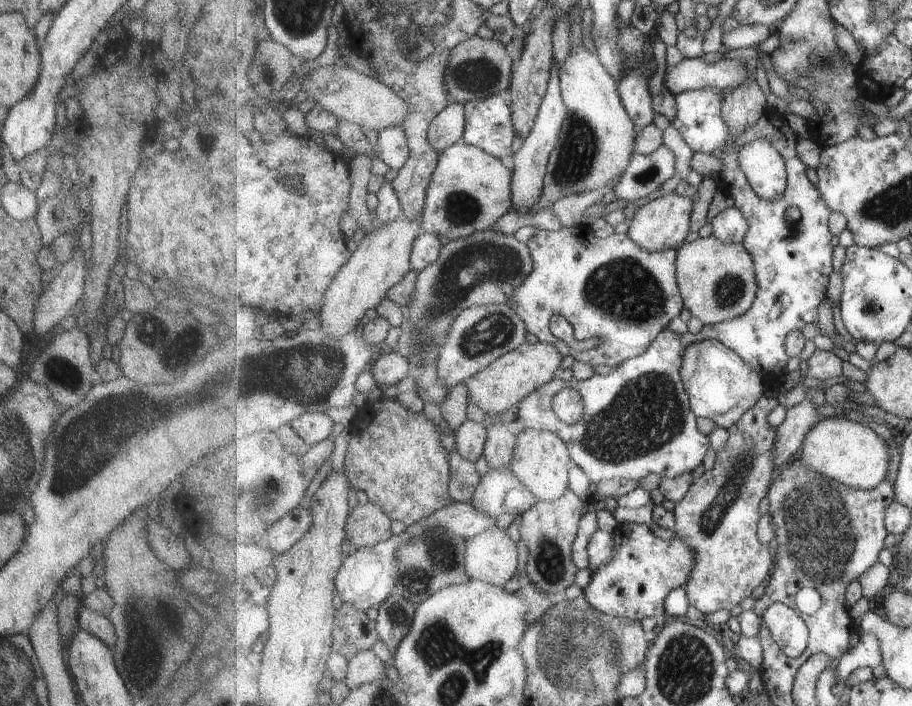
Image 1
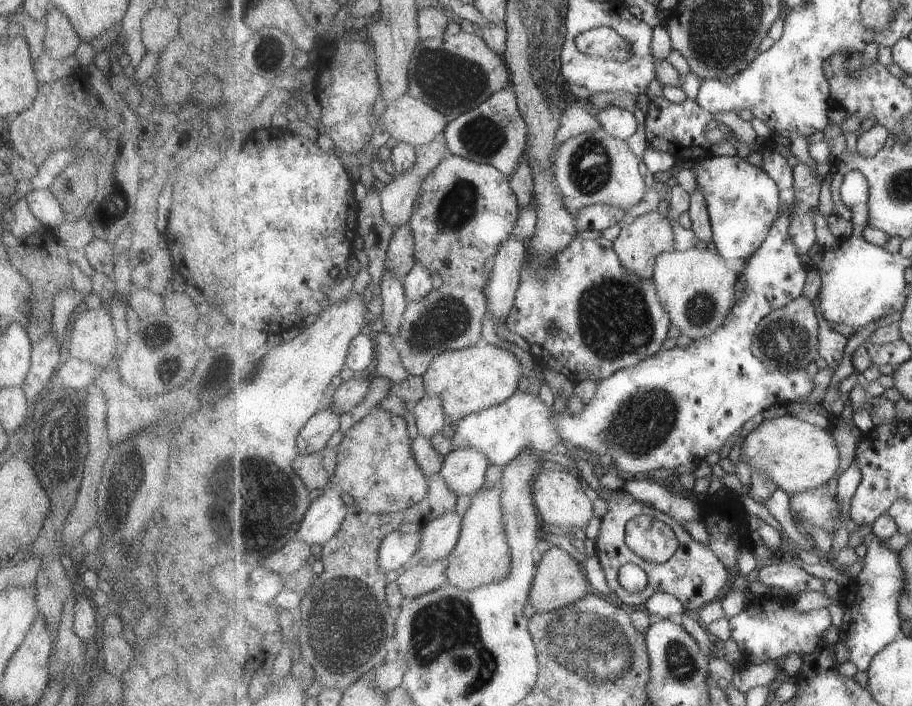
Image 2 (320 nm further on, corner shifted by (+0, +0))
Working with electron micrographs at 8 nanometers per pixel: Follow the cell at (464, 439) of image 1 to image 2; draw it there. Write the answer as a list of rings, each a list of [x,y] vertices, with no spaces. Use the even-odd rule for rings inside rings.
[[[457,449],[446,456],[440,473],[455,494],[472,498],[484,488],[490,464],[488,456],[477,449]]]

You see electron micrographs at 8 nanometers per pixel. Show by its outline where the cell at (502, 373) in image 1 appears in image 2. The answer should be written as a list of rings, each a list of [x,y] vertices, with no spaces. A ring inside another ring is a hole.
[[[479,344],[457,350],[448,350],[435,357],[427,372],[424,374],[426,393],[432,397],[439,397],[444,404],[445,414],[458,422],[473,413],[491,408],[509,400],[520,388],[527,370],[521,366],[513,353],[493,344]]]

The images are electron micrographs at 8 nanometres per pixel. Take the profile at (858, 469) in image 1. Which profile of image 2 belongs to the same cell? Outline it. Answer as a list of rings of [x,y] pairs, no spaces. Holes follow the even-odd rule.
[[[790,413],[782,417],[767,419],[753,429],[740,446],[739,460],[746,461],[753,475],[767,475],[779,489],[794,495],[813,490],[835,478],[842,457],[831,432],[807,422]]]

